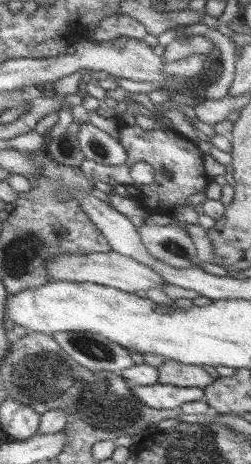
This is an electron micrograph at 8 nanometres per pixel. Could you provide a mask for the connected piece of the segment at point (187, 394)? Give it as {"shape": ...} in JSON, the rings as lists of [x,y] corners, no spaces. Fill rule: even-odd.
{"shape":[[[172,384],[133,386],[132,391],[135,400],[157,410],[177,409],[186,403],[204,399],[202,388],[181,388]]]}

